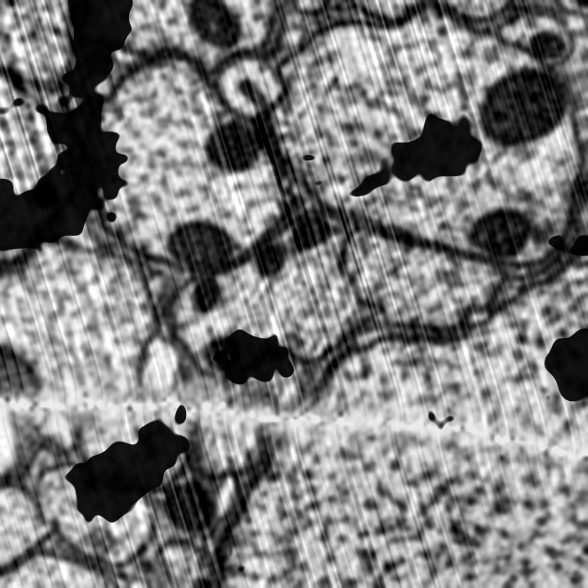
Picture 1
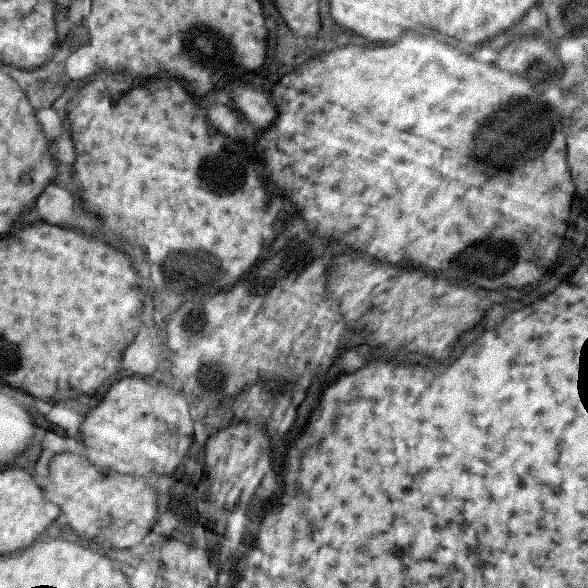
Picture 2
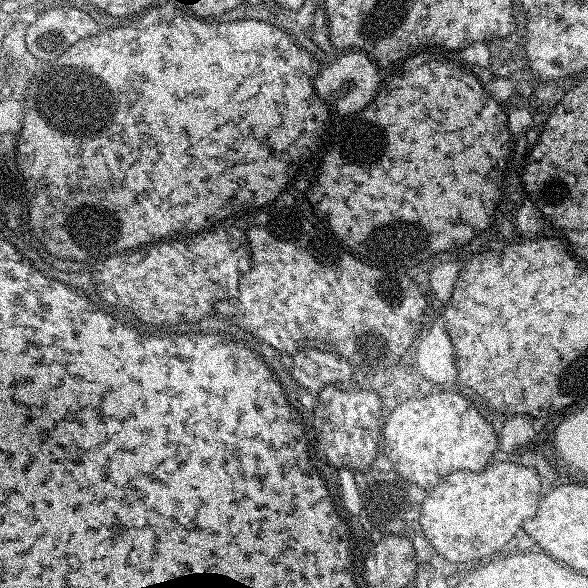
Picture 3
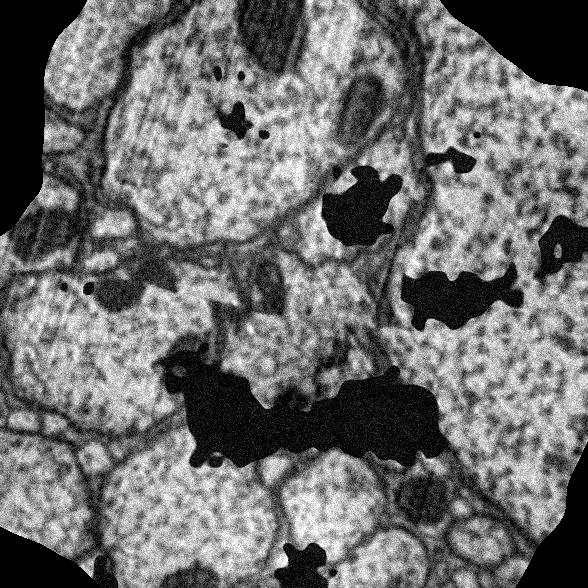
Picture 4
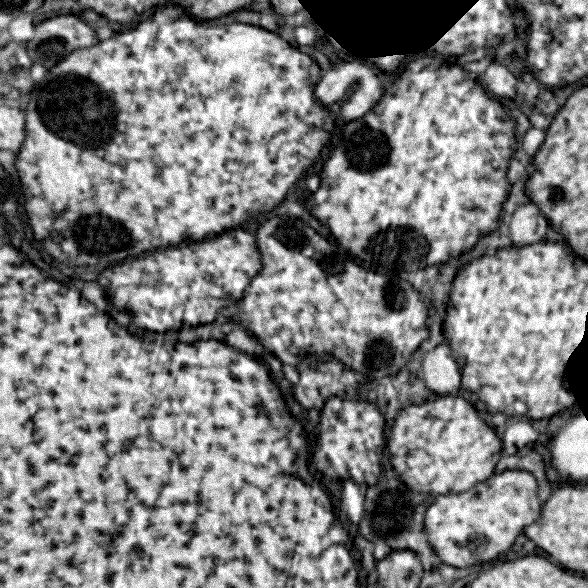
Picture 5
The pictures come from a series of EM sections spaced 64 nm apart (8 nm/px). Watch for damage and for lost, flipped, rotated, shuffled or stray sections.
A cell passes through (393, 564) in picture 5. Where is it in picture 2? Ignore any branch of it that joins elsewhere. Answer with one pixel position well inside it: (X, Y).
(187, 572)

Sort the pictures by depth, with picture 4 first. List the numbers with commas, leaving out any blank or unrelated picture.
4, 2, 5, 1, 3

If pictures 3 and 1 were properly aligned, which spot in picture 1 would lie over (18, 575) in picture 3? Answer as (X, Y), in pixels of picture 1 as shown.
(558, 574)

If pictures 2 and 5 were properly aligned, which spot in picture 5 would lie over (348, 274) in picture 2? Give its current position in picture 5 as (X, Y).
(243, 254)

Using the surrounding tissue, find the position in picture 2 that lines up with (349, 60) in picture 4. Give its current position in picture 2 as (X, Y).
(519, 226)

